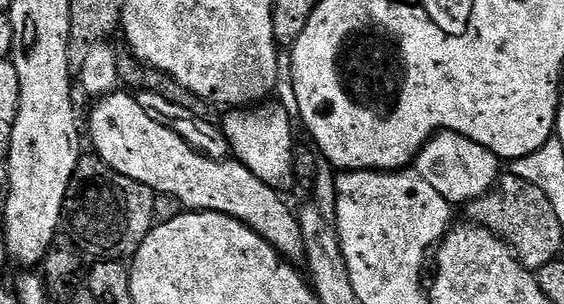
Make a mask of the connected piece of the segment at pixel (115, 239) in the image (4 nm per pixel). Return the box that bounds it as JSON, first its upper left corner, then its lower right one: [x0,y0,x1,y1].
[63,154,157,261]

